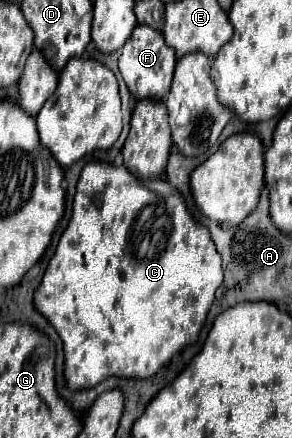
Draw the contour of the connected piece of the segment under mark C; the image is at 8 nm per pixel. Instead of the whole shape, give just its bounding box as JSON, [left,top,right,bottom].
[35,162,223,390]

